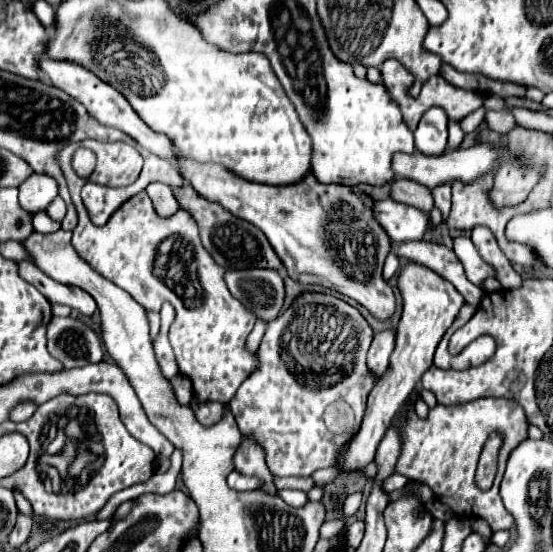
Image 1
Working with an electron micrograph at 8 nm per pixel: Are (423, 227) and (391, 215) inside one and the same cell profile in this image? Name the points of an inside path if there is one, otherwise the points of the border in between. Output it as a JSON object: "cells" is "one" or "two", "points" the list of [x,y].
{"cells":"one","points":[[407,224]]}

